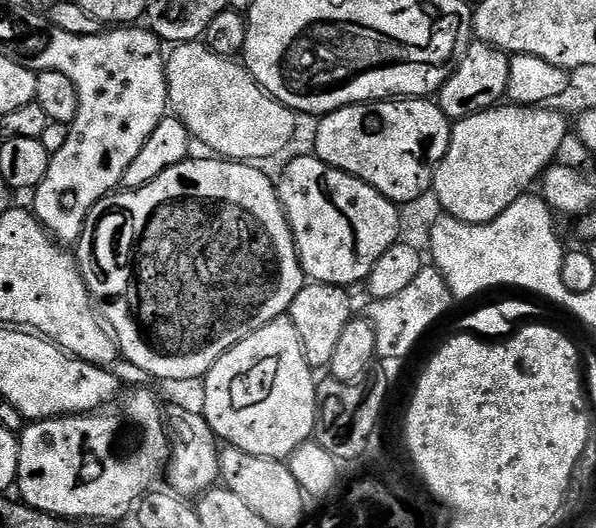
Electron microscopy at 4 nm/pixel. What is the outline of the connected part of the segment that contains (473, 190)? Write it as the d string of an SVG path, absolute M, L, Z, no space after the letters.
M498 105L491 108L489 111L480 111L474 115L469 115L465 119L458 119L452 124L449 132L449 148L447 153L443 157L443 161L437 167L437 172L433 175L433 186L431 188L432 194L437 194L437 199L441 202L440 210L444 214L455 217L459 221L464 223L486 223L491 221L495 217L499 217L499 213L503 213L510 207L510 205L519 198L519 196L526 194L530 190L529 187L538 182L541 176L549 170L550 167L554 166L557 154L561 151L561 146L565 143L565 138L571 135L571 123L568 123L563 116L557 111L549 111L548 106L542 105L539 107L518 107L516 105Z

